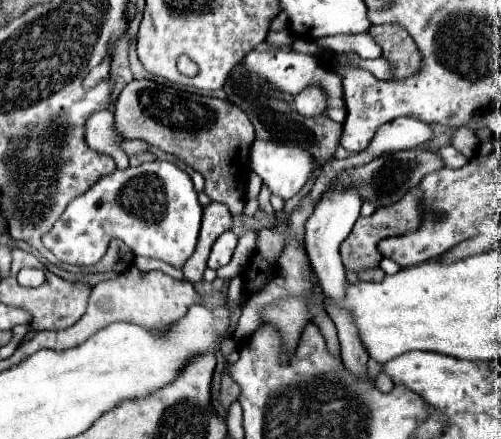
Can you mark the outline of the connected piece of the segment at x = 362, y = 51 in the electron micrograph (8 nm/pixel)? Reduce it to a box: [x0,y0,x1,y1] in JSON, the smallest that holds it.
[317,32,383,58]

